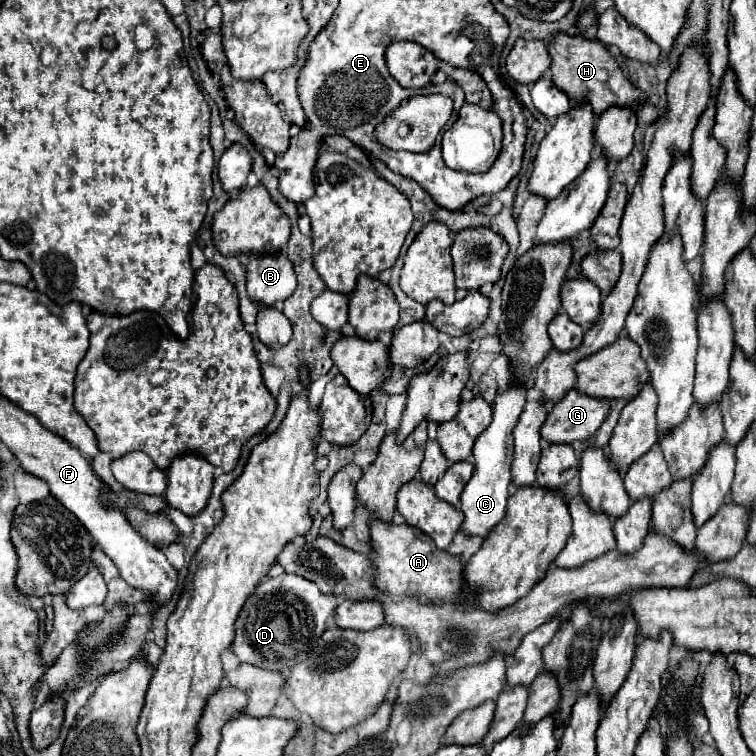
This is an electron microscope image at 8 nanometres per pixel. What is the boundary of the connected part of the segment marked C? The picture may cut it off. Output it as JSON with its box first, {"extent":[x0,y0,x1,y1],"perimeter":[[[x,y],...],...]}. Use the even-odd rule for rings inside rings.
{"extent":[460,382,526,538],"perimeter":[[[512,382],[508,386],[508,390],[500,392],[496,396],[496,404],[494,404],[494,416],[492,416],[492,424],[490,428],[486,428],[474,442],[474,474],[470,478],[470,482],[466,484],[460,502],[462,502],[462,512],[464,512],[464,522],[462,522],[462,534],[466,536],[480,536],[486,538],[494,526],[506,516],[506,500],[508,500],[508,484],[510,484],[510,462],[512,462],[512,430],[518,422],[518,416],[522,412],[526,404],[526,390],[524,388],[512,388]]]}

